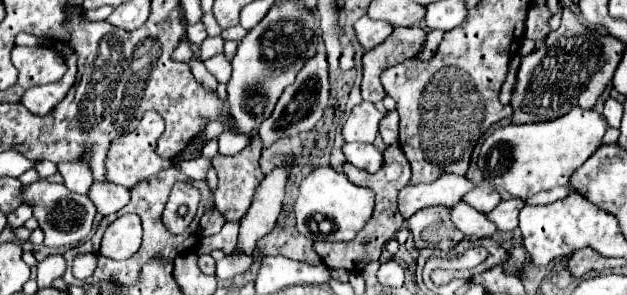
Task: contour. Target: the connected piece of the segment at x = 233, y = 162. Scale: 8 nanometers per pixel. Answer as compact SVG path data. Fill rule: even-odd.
M252 136L248 146L234 156L215 157L212 166L217 171L218 186L214 192L214 202L218 210L222 213L224 220L242 220L244 212L248 212L248 206L254 200L256 188L260 186L260 180L264 180L264 174L260 172L258 160L260 160L260 150L262 142L258 136Z

